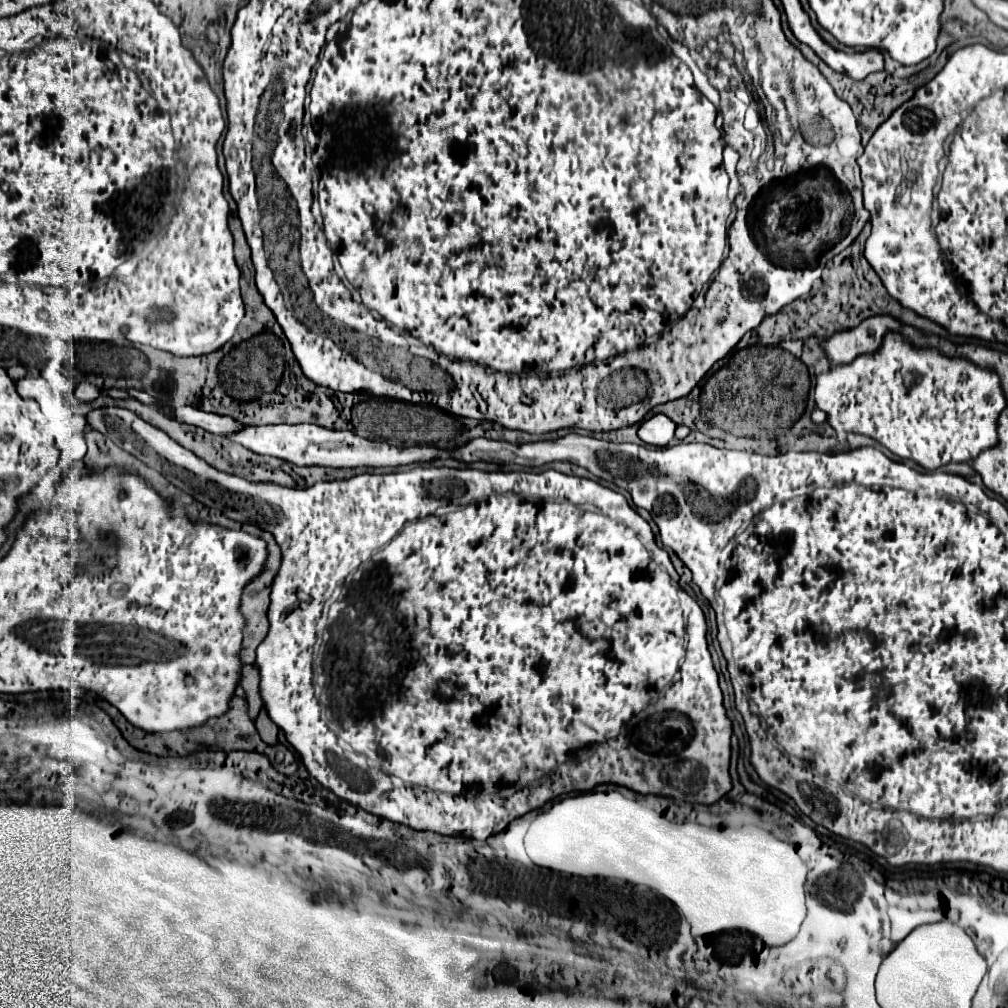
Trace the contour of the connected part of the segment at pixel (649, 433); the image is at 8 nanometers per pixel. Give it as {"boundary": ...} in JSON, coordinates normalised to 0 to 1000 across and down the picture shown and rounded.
{"boundary":[[[649,412],[641,418],[637,418],[637,422],[633,426],[633,434],[643,441],[659,443],[669,434],[669,426],[671,426],[671,422],[661,412]]]}

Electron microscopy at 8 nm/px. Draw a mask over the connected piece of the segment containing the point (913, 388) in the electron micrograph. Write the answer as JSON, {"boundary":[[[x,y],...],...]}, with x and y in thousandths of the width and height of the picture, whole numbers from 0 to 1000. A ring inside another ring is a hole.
{"boundary":[[[881,330],[877,334],[875,344],[865,350],[865,352],[855,352],[851,356],[847,356],[843,362],[831,362],[825,364],[821,370],[812,372],[810,374],[810,402],[819,408],[821,412],[821,420],[829,426],[829,428],[841,428],[841,430],[853,430],[853,432],[861,432],[865,436],[869,436],[871,439],[875,439],[879,445],[883,445],[887,451],[895,453],[895,455],[905,455],[907,459],[911,459],[918,467],[927,467],[935,461],[941,459],[963,458],[966,453],[970,452],[972,447],[982,445],[988,441],[988,416],[994,410],[994,406],[998,404],[998,396],[994,392],[992,386],[992,376],[986,368],[982,366],[972,366],[966,360],[958,358],[958,356],[942,356],[937,354],[935,350],[927,348],[927,346],[913,346],[913,344],[905,344],[901,338],[897,338],[893,332],[889,330]]]}

